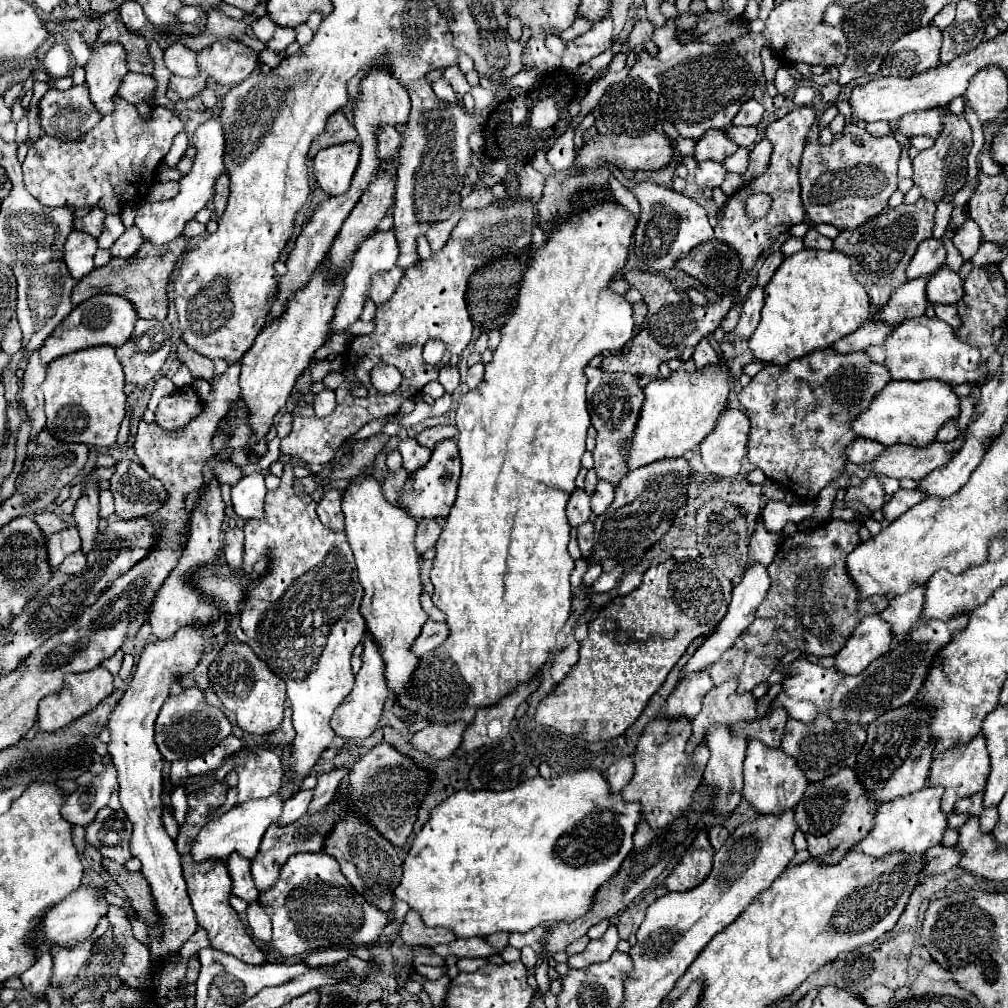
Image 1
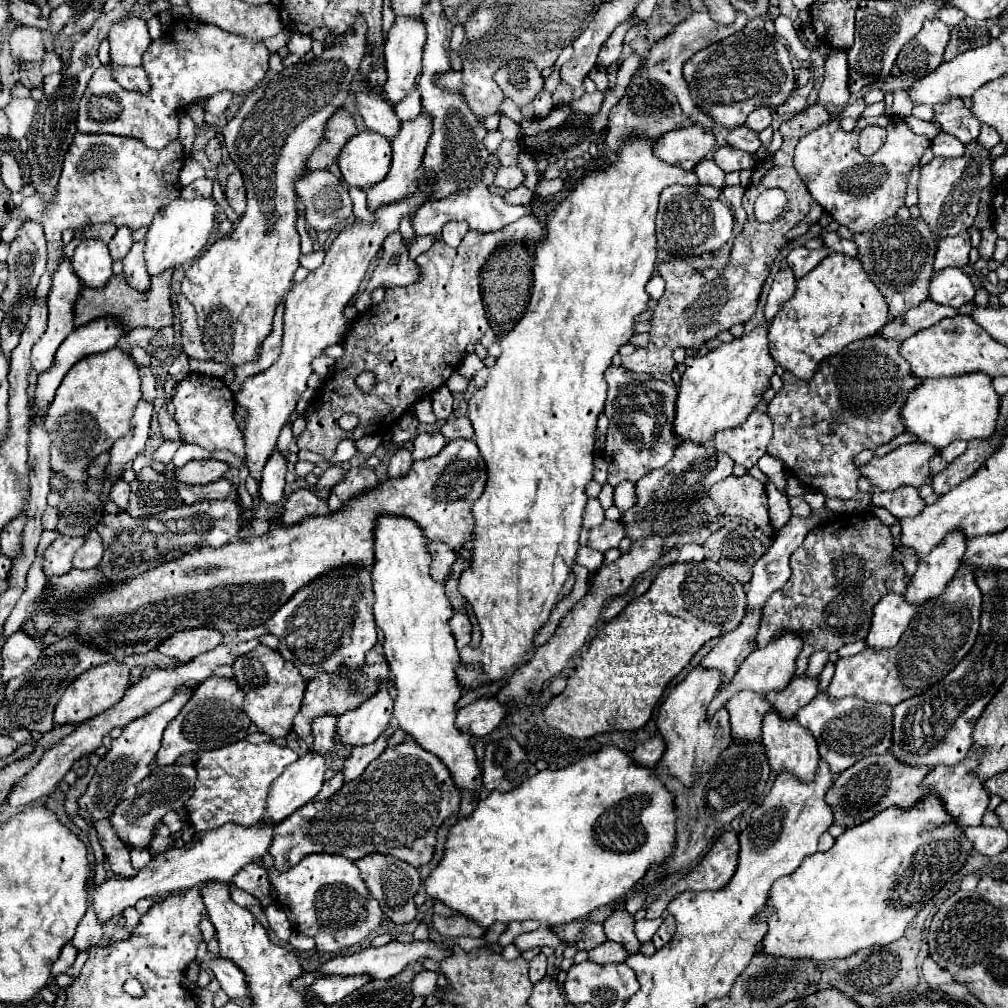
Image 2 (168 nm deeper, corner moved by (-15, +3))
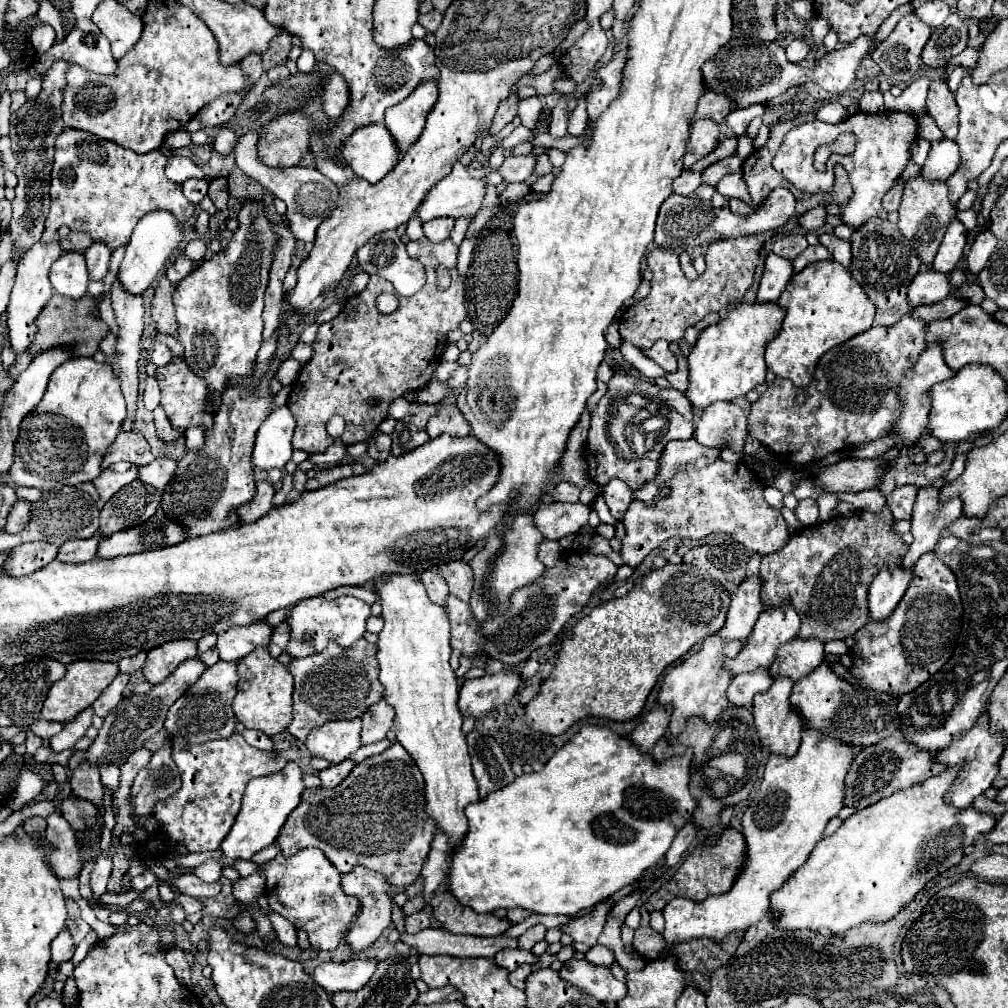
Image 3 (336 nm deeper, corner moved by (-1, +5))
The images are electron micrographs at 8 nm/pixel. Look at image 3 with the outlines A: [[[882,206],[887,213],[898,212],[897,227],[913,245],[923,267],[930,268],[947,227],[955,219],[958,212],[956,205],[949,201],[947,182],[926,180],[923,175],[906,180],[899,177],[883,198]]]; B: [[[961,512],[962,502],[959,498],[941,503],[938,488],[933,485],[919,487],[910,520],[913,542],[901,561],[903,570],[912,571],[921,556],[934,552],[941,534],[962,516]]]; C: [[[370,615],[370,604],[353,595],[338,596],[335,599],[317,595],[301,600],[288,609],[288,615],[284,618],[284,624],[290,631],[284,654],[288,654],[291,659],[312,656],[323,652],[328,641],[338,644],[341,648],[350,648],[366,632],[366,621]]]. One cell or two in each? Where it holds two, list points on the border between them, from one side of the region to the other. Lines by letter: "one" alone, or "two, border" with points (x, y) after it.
A: two, border (905, 180), (903, 182), (898, 211)
B: one
C: one

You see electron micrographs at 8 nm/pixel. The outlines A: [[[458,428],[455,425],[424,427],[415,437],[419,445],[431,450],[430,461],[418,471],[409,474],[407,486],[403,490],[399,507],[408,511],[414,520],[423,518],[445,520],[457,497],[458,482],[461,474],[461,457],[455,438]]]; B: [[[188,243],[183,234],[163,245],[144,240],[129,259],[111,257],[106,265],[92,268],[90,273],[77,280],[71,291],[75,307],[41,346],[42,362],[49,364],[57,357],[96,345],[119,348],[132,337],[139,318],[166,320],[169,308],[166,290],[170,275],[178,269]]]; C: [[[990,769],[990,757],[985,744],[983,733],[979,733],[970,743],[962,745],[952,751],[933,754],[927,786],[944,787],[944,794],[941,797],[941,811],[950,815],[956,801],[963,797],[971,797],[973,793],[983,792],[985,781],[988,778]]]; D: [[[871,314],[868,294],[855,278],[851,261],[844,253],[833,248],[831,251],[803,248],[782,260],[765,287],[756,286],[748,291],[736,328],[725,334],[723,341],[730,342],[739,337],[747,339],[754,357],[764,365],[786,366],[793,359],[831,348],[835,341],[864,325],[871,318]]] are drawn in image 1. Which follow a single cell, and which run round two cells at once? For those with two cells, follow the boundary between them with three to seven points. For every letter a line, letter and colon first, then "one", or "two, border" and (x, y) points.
A: two, border (454, 439), (446, 438), (441, 440), (433, 450)
B: two, border (75, 306), (93, 294), (109, 292), (125, 297), (135, 307), (139, 317)
C: one
D: two, border (763, 287), (764, 301), (761, 306), (760, 318), (749, 340)

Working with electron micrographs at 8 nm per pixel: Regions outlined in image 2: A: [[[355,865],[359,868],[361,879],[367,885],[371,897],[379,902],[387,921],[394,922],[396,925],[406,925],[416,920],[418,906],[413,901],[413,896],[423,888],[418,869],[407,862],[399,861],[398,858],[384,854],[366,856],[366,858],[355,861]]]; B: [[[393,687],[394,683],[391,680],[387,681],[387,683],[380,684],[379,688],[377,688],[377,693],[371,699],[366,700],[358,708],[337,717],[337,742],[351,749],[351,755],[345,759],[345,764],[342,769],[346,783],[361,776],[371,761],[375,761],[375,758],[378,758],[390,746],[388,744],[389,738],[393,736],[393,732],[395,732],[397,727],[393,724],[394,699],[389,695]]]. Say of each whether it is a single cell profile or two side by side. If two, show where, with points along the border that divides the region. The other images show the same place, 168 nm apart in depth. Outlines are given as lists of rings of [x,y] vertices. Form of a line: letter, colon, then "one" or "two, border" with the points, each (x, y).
A: one
B: two, border (392, 723), (390, 722), (367, 745), (359, 745), (351, 749)

